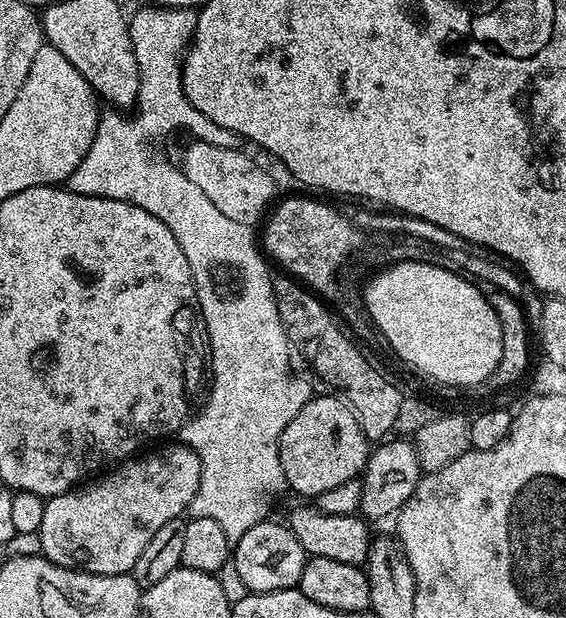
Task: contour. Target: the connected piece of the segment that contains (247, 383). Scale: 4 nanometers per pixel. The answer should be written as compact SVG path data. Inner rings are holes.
M108 109L101 114L100 127L94 141L90 141L90 149L86 149L82 165L70 173L66 187L69 191L90 197L101 195L114 201L136 203L146 209L146 213L158 217L158 221L162 221L162 225L174 233L174 241L182 245L182 253L186 253L186 261L190 261L194 299L200 302L204 327L208 330L208 343L212 346L212 392L200 415L193 414L178 432L179 442L194 449L202 465L198 493L194 501L190 501L187 514L194 519L210 517L218 521L229 544L234 545L242 533L246 533L246 529L254 529L254 525L269 518L268 510L272 502L286 491L280 460L280 438L286 425L298 417L298 409L312 400L314 390L306 380L288 372L293 352L290 350L288 335L284 332L282 317L278 317L278 305L274 301L272 288L274 275L268 272L264 264L266 259L258 246L257 232L255 235L252 227L231 220L214 209L210 197L194 181L184 176L179 166L175 167L169 162L152 167L152 163L148 163L148 155L152 155L152 151L144 147L140 131L134 130L134 123L124 120L120 115L123 114L116 109ZM120 155L132 155L132 163L124 167L124 159L120 159Z

